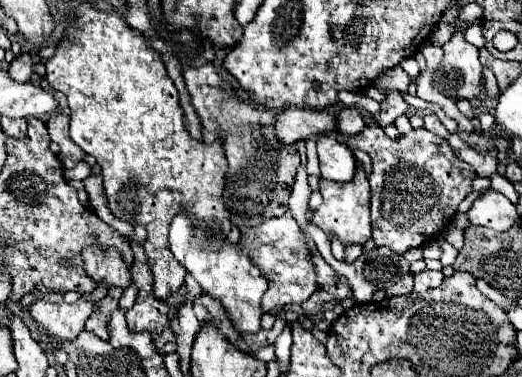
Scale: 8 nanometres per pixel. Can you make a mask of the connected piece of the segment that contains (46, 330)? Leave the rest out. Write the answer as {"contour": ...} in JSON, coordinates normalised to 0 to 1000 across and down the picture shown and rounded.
{"contour":[[[75,793],[56,814],[56,830],[71,857],[75,883],[102,894],[109,910],[140,905],[155,883],[174,825],[178,825],[174,798],[148,798],[140,809],[132,804],[102,809]]]}

